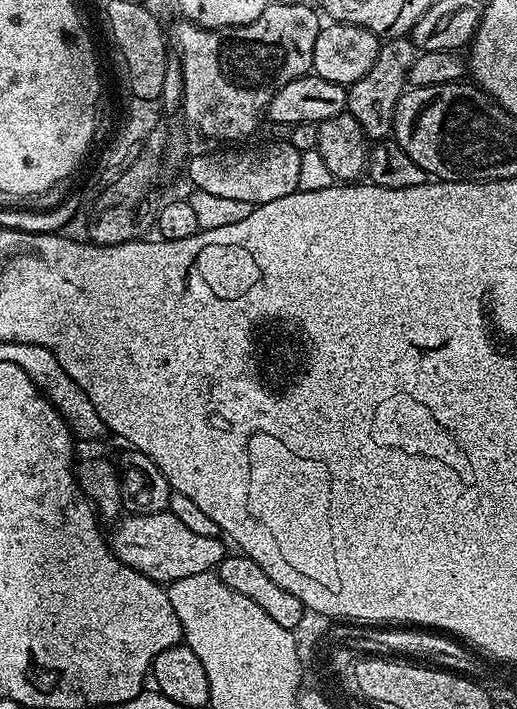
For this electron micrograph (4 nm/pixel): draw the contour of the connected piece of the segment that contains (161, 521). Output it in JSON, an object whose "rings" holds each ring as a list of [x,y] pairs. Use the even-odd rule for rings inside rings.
{"rings":[[[170,510],[141,516],[128,514],[113,528],[116,528],[112,536],[110,532],[113,554],[126,566],[138,570],[164,586],[178,578],[190,578],[190,574],[216,570],[226,555],[225,541],[220,536],[207,536],[189,530],[183,522],[178,522],[178,518],[174,518]]]}

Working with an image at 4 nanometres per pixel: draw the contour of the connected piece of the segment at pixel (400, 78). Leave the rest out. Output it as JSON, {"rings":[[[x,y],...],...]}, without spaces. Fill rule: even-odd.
{"rings":[[[393,36],[385,39],[381,43],[380,53],[374,62],[374,66],[370,66],[370,70],[366,70],[364,77],[353,82],[348,88],[348,107],[346,110],[364,128],[364,135],[368,137],[369,141],[379,142],[392,136],[394,110],[398,106],[398,98],[409,87],[408,71],[414,66],[417,55],[417,50],[408,36]]]}

